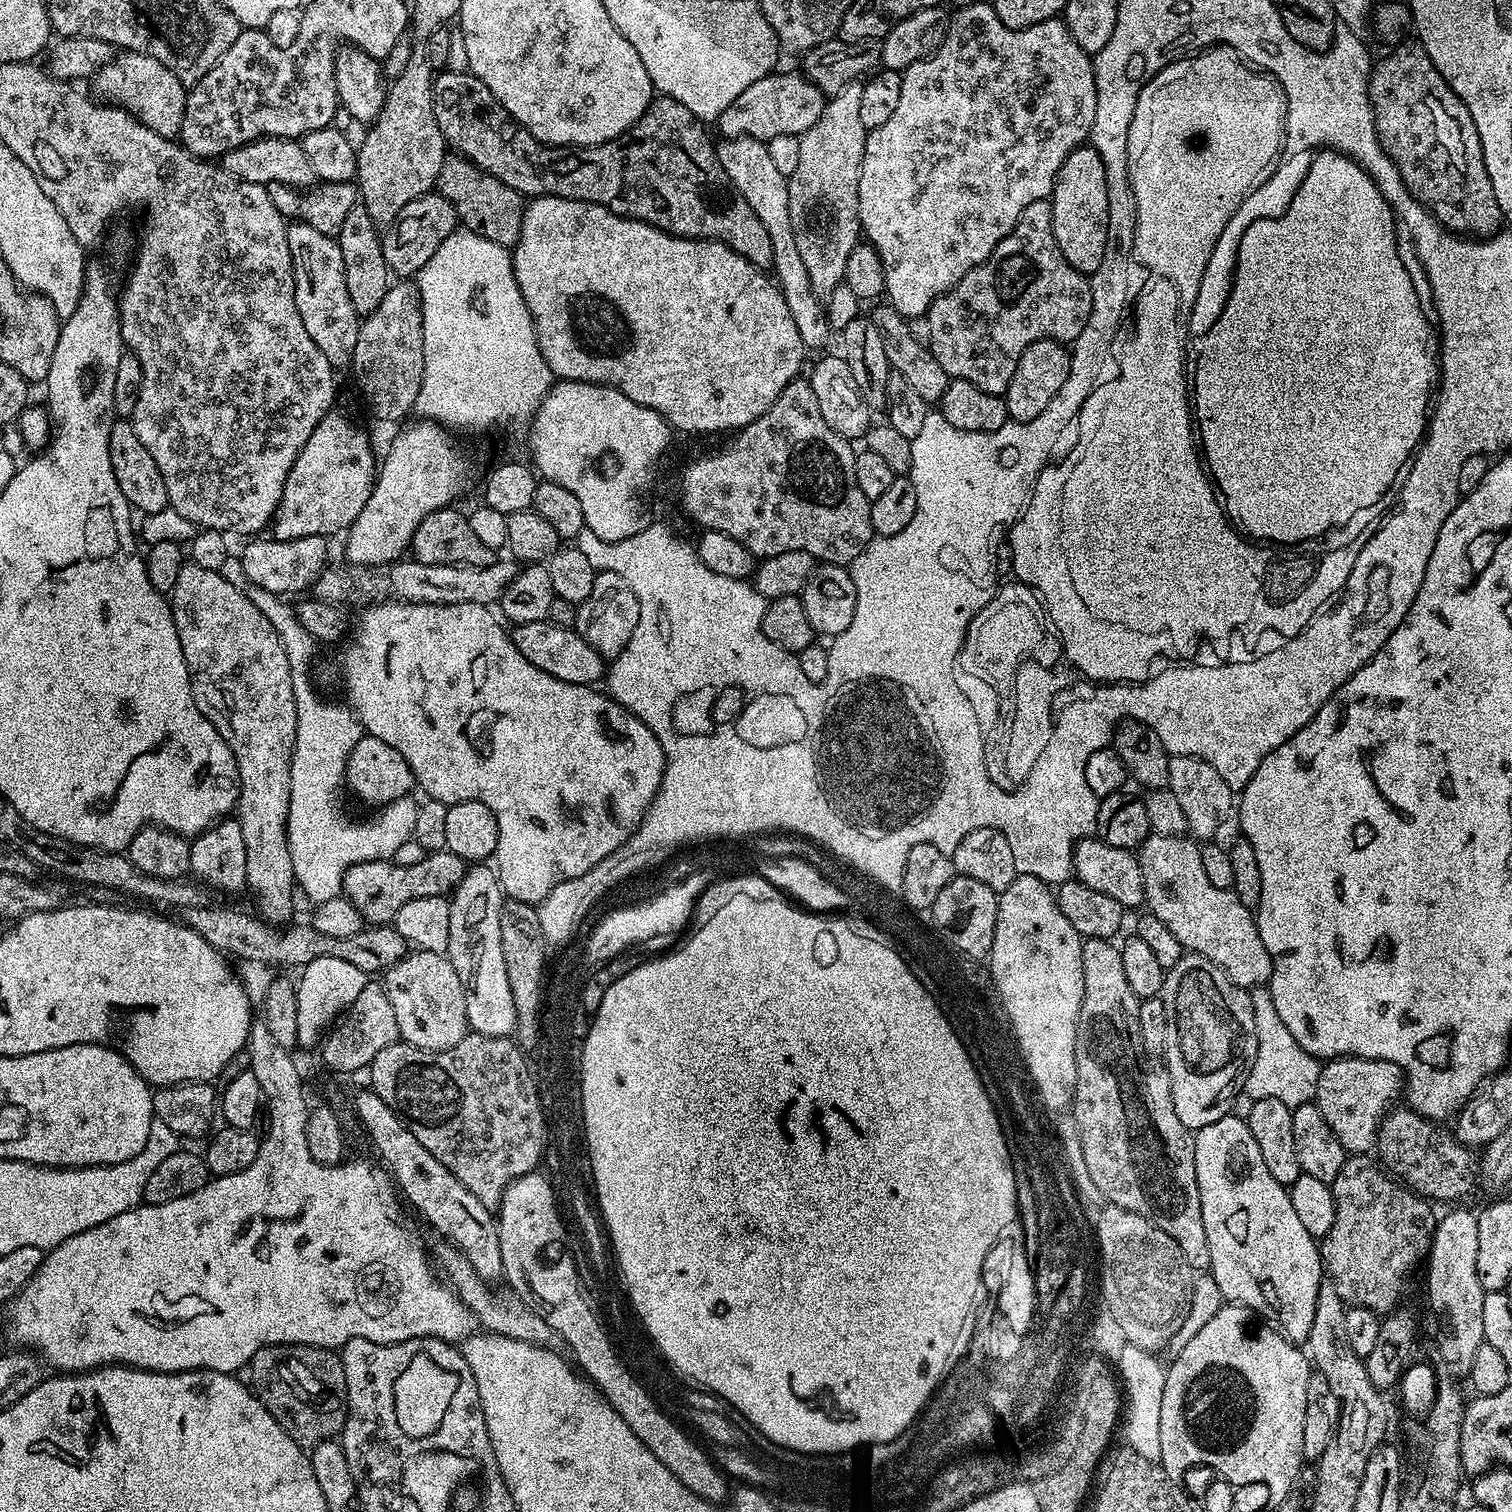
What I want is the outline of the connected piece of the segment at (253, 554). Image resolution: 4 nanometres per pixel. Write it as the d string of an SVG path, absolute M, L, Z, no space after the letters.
M323 536L294 538L293 540L260 539L264 538L249 539L245 543L249 544L245 546L244 552L239 553L244 577L254 582L254 586L262 586L262 590L270 590L278 597L291 597L291 592L307 593L329 563L329 541Z

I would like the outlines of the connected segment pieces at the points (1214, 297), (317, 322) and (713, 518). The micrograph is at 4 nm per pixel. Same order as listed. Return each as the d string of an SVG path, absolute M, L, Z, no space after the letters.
M1302 151L1291 154L1291 159L1287 161L1276 172L1276 176L1256 192L1252 196L1252 206L1243 208L1238 211L1236 216L1232 217L1232 223L1227 223L1223 233L1226 235L1225 240L1212 241L1212 253L1210 254L1210 262L1208 263L1208 325L1214 326L1214 322L1218 320L1218 314L1222 314L1222 310L1226 306L1226 302L1230 298L1230 290L1232 289L1232 279L1236 273L1236 259L1238 258L1239 247L1242 246L1242 234L1246 234L1246 230L1250 230L1250 226L1254 226L1254 222L1258 222L1262 218L1270 218L1271 216L1281 216L1290 206L1290 202L1294 198L1294 194L1298 192L1298 186L1302 186L1307 181L1308 155Z
M295 222L288 224L288 241L298 314L302 314L302 322L306 322L310 338L314 338L314 346L326 354L326 362L330 362L334 370L347 369L354 358L362 318L354 310L354 302L346 291L346 266L342 266L340 241L314 230L314 226Z
M797 378L788 383L786 390L774 398L774 406L766 410L754 422L750 422L746 427L739 429L717 452L704 452L701 456L696 456L684 468L684 473L680 476L680 504L684 507L684 512L692 520L697 520L701 529L710 532L721 532L730 534L734 542L742 542L746 550L750 550L753 556L763 558L773 556L774 554L786 554L790 550L802 550L812 556L813 561L823 562L825 564L839 564L841 566L851 565L858 554L873 538L872 523L870 522L870 502L866 494L858 486L857 480L854 479L854 458L856 452L853 445L847 440L843 440L830 426L826 426L826 418L822 418L822 410L818 406L818 397L814 390L807 382L807 379Z

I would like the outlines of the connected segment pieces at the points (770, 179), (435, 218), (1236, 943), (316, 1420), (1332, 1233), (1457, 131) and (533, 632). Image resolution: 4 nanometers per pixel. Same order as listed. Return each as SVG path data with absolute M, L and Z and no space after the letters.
M739 136L733 140L721 139L716 144L716 157L722 166L725 177L733 184L735 195L741 196L754 210L758 222L766 226L772 243L771 271L775 283L784 296L786 306L790 310L790 318L794 318L794 326L798 326L798 338L802 338L805 349L824 348L828 344L828 314L821 297L810 286L810 278L806 274L806 265L802 262L802 254L798 254L798 242L794 242L794 226L790 226L790 198L788 197L788 177L778 174L770 150L763 140L755 140L749 136Z
M438 191L422 194L422 198L414 198L406 206L402 206L400 213L396 215L396 221L388 225L383 233L384 257L388 263L389 273L398 275L400 278L415 277L417 272L434 258L434 250L446 242L446 238L457 231L458 221L454 206L447 198Z
M1184 834L1148 835L1140 843L1138 859L1147 911L1166 922L1170 934L1183 948L1210 958L1240 988L1251 990L1267 985L1272 977L1272 959L1266 946L1262 946L1253 909L1247 908L1235 892L1213 886L1206 879L1200 844L1195 839Z
M271 1344L260 1348L254 1354L250 1365L250 1387L256 1396L270 1410L270 1414L298 1442L301 1448L311 1450L315 1444L339 1437L348 1413L348 1391L346 1390L346 1370L339 1355L331 1348L315 1348L309 1344Z
M1368 1154L1349 1155L1344 1161L1342 1170L1338 1170L1338 1178L1334 1178L1331 1186L1336 1213L1334 1226L1330 1226L1330 1230L1318 1244L1323 1271L1336 1285L1345 1305L1369 1308L1377 1314L1387 1314L1401 1303L1400 1291L1404 1288L1404 1279L1419 1264L1421 1267L1422 1261L1432 1247L1437 1213L1432 1213L1433 1205L1425 1197L1416 1195L1411 1188L1405 1188L1395 1176L1385 1171Z
M1418 42L1408 43L1397 43L1381 60L1379 57L1368 83L1370 106L1374 110L1373 120L1380 144L1386 154L1390 154L1394 166L1398 166L1398 174L1402 174L1406 190L1410 190L1410 194L1415 200L1422 202L1424 208L1431 210L1433 218L1442 227L1465 238L1494 236L1501 231L1502 217L1498 198L1494 198L1490 174L1486 174L1482 142L1478 138L1474 118L1470 110L1466 110L1458 94L1454 94L1446 78L1442 78L1424 47Z
M547 619L515 625L510 635L518 654L522 654L526 662L538 666L538 670L546 670L546 674L554 674L554 678L562 678L562 682L596 686L599 685L599 680L601 683L605 679L605 657L600 656L598 650L594 650L594 646L586 642L586 638L578 635L575 627L563 628Z

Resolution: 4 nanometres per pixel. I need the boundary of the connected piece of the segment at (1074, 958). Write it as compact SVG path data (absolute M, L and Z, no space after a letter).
M1018 874L1014 882L999 893L998 922L992 943L992 981L1000 980L1000 993L1008 1000L1010 1018L1016 1019L1012 1032L1023 1042L1026 1059L1032 1064L1034 1078L1040 1084L1042 1099L1048 1100L1050 1106L1071 1105L1076 1095L1074 1046L1084 993L1083 945L1084 940L1078 930L1074 930L1074 926L1070 926L1070 921L1062 915L1062 910L1058 910L1053 889L1038 878Z

